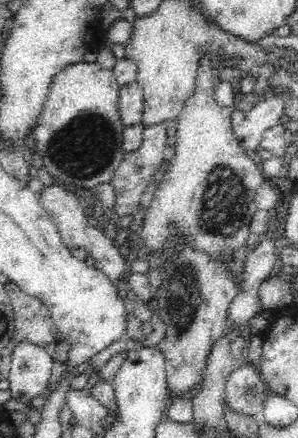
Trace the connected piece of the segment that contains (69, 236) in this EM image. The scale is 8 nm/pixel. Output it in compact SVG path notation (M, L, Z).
M53 183L50 186L43 186L39 193L39 200L44 211L50 214L50 219L56 224L62 243L69 248L84 248L90 257L95 259L95 266L101 269L112 281L118 284L125 283L125 278L129 274L129 268L124 266L124 256L120 254L116 242L110 240L106 234L98 227L88 224L88 217L84 209L80 206L80 201L74 196L72 188L64 187L60 184Z

